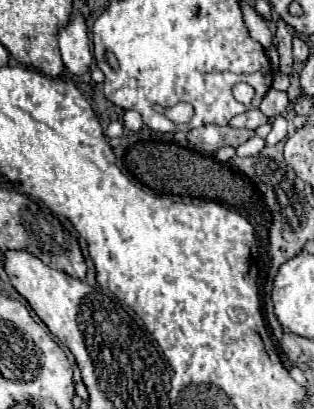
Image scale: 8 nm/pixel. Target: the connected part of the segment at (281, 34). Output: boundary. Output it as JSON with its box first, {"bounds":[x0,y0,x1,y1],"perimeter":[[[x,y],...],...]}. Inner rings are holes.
{"bounds":[276,18,292,74],"perimeter":[[[278,18],[276,20],[276,42],[278,42],[278,52],[280,52],[280,72],[290,74],[292,70],[292,30],[290,26]]]}

